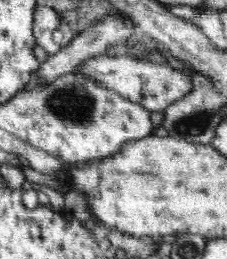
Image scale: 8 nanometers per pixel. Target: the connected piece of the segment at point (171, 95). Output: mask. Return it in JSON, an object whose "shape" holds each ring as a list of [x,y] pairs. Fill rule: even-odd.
{"shape":[[[100,55],[90,60],[84,60],[80,66],[76,66],[72,73],[80,73],[88,79],[94,79],[106,88],[115,90],[126,100],[138,103],[149,111],[163,111],[174,101],[182,98],[193,89],[194,75],[184,71],[173,69],[164,62],[144,61],[144,59],[134,59],[130,56],[110,57]]]}

